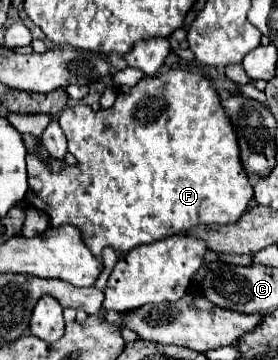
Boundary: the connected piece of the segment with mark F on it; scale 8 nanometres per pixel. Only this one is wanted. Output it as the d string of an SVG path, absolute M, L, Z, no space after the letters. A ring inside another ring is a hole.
M169 69L153 77L143 77L133 87L119 87L117 101L111 109L93 111L89 105L73 105L61 113L59 125L69 141L69 151L79 163L69 167L65 161L51 161L51 165L45 165L33 155L37 149L35 139L23 135L29 171L25 201L35 209L45 211L51 219L51 227L63 223L79 227L83 241L95 255L107 245L127 253L137 245L179 235L187 231L187 227L199 223L235 223L253 199L253 187L249 185L249 177L239 159L241 151L233 125L221 105L219 93L199 73ZM151 101L159 101L163 107L153 109Z

